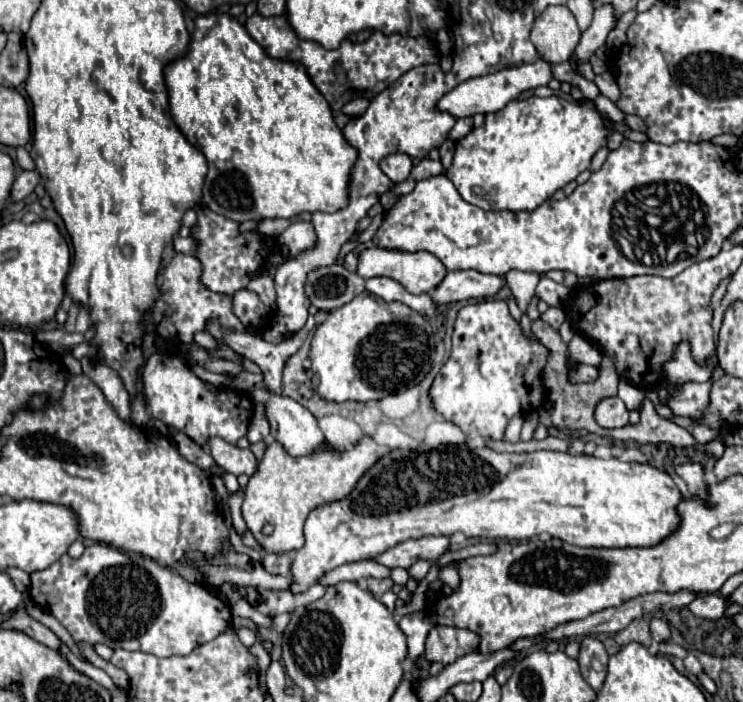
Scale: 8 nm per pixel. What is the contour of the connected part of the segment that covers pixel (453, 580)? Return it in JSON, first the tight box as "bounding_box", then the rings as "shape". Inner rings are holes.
{"bounding_box":[438,567,458,589],"shape":[[[442,567],[438,579],[440,579],[444,585],[450,585],[452,589],[456,589],[456,585],[458,585],[458,573],[456,573],[454,567]]]}

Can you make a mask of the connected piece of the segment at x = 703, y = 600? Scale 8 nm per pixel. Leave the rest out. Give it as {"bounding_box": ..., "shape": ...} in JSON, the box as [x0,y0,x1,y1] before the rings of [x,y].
{"bounding_box":[688,593,726,619],"shape":[[[702,593],[688,605],[688,609],[702,619],[720,619],[726,607],[726,599],[718,593]]]}

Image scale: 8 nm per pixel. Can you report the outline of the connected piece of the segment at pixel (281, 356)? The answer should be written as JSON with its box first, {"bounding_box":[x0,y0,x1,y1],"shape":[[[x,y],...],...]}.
{"bounding_box":[206,319,308,393],"shape":[[[208,319],[208,321],[206,321],[206,331],[208,331],[208,333],[210,333],[210,335],[216,339],[216,341],[220,341],[220,343],[228,345],[232,351],[236,351],[238,355],[244,355],[246,359],[254,361],[254,363],[256,363],[256,365],[262,369],[262,373],[264,373],[264,387],[272,389],[274,393],[280,393],[282,369],[284,369],[284,365],[286,365],[288,357],[290,357],[290,355],[294,355],[294,353],[300,349],[300,345],[302,345],[304,337],[308,335],[308,327],[304,327],[302,331],[294,333],[290,339],[284,339],[284,341],[280,341],[280,343],[268,343],[268,341],[264,341],[264,339],[262,339],[258,333],[226,329],[226,327],[224,327],[220,321],[216,321],[216,319]]]}

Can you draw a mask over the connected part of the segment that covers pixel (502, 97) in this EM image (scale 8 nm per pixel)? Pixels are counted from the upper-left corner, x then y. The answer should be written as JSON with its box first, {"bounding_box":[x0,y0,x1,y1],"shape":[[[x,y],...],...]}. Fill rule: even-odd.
{"bounding_box":[436,61,552,119],"shape":[[[536,61],[536,63],[526,63],[526,65],[520,65],[520,67],[508,67],[508,69],[502,69],[498,73],[490,73],[490,75],[482,75],[482,77],[474,77],[474,79],[468,79],[460,85],[456,85],[452,91],[448,91],[438,103],[436,103],[436,109],[442,111],[442,113],[450,113],[454,115],[456,119],[462,119],[462,117],[472,117],[476,113],[492,113],[492,111],[500,111],[504,109],[512,99],[516,99],[522,91],[526,89],[534,89],[538,85],[548,85],[552,79],[552,71],[550,71],[550,63],[546,61]]]}

